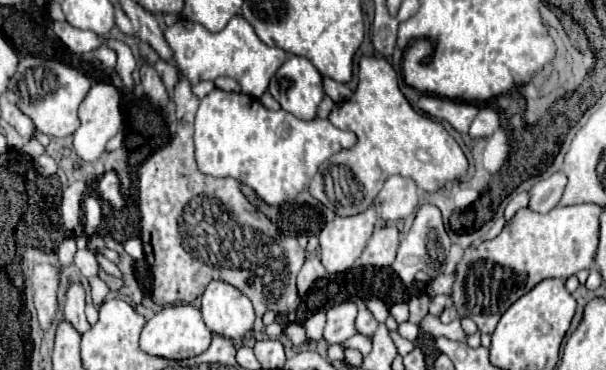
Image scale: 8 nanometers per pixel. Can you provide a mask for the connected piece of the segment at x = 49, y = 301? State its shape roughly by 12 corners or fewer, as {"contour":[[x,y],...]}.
{"contour":[[34,267],[34,305],[46,331],[58,313],[60,269]]}

